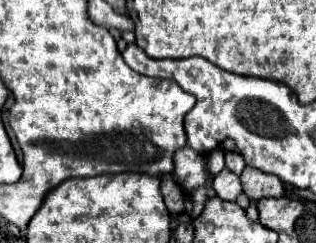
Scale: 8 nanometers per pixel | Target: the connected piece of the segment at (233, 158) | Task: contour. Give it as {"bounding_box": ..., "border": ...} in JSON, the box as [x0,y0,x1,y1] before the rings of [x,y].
{"bounding_box":[226,152,244,174],"border":[[[226,152],[226,168],[228,170],[232,170],[234,174],[242,174],[242,170],[244,170],[244,160],[242,160],[242,156],[238,154],[238,152]]]}

